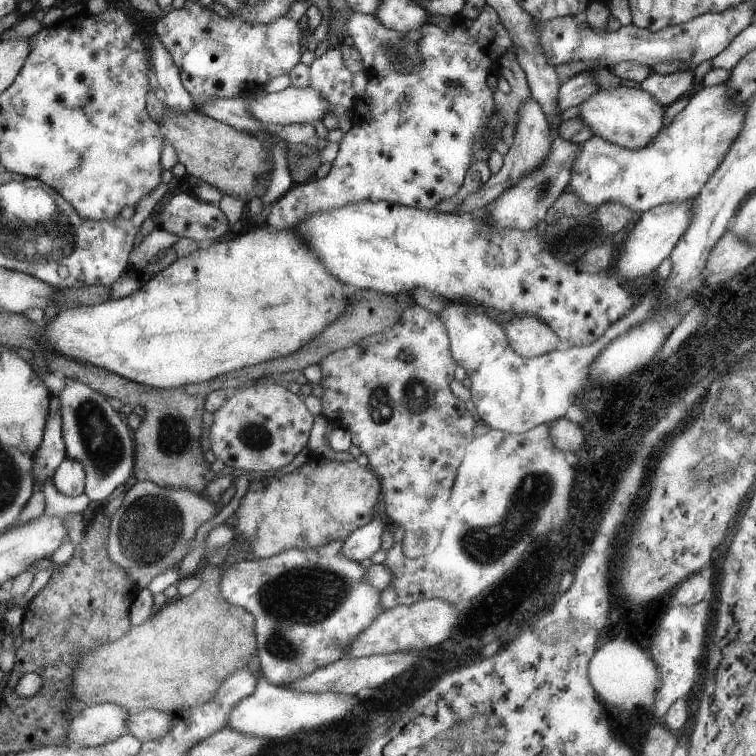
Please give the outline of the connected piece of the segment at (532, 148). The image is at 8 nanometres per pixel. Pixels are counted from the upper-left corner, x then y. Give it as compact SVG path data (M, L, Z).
M532 96L522 100L520 108L518 108L518 123L516 126L516 134L514 136L514 142L512 146L509 146L510 150L504 156L504 166L499 170L497 174L492 174L482 186L478 188L478 192L474 194L468 194L466 198L462 198L462 204L454 210L454 214L470 214L470 212L476 211L478 208L486 207L490 202L498 198L498 194L512 188L514 182L518 182L520 178L528 176L530 172L534 172L538 168L538 164L548 156L550 152L550 144L554 138L551 137L551 125L549 124L540 102L536 102Z

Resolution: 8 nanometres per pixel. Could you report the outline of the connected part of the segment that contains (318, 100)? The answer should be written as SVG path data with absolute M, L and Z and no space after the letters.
M291 86L275 94L259 95L259 91L248 94L248 112L262 124L290 125L321 120L330 112L329 100L324 95L303 86Z

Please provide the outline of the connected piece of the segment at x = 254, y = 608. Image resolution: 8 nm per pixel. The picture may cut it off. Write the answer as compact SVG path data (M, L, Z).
M336 540L330 542L330 546L293 548L265 559L249 557L223 572L221 593L225 599L250 611L256 619L261 675L274 686L290 687L299 678L344 658L353 640L386 610L381 605L382 591L365 581L366 569L359 562L346 558L342 544L345 541Z

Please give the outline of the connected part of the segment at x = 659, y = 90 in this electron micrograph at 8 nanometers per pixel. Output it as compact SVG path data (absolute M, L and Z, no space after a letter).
M682 70L668 74L651 73L640 85L650 92L662 106L668 107L675 101L689 94L694 84L694 70Z

